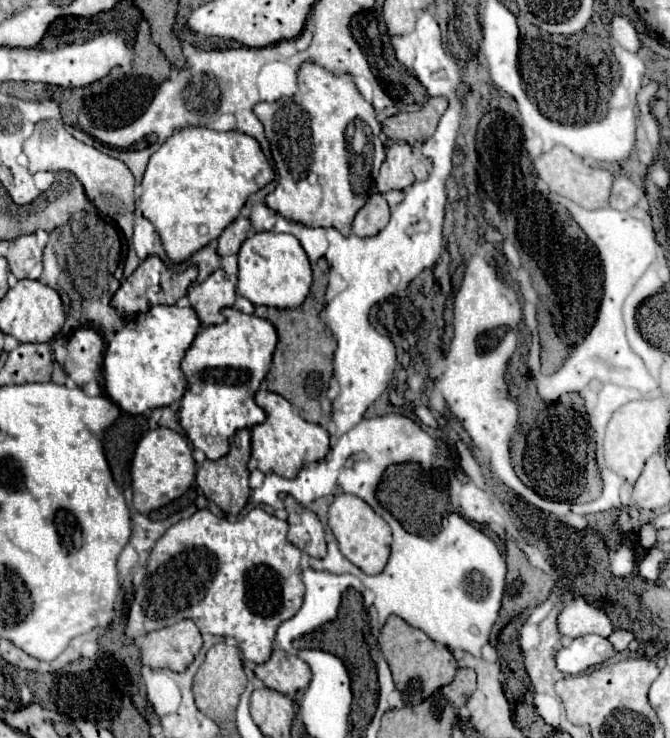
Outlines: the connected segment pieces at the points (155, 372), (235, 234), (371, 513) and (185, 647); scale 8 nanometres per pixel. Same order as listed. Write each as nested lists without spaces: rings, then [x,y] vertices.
[[[152,305],[146,313],[138,313],[132,321],[128,321],[120,331],[114,333],[112,341],[106,347],[104,353],[104,389],[106,395],[118,403],[126,413],[140,415],[146,409],[166,407],[182,399],[186,381],[180,371],[180,361],[190,347],[190,343],[196,337],[196,331],[200,329],[200,321],[194,315],[192,307],[176,307],[176,305]]]
[[[240,215],[238,219],[234,219],[234,221],[222,231],[222,235],[218,237],[218,253],[220,253],[222,257],[236,253],[236,251],[240,249],[242,241],[248,237],[250,227],[252,227],[252,225],[250,225],[250,219],[248,219],[248,217]]]
[[[348,493],[336,495],[328,509],[328,527],[338,539],[340,551],[348,561],[352,561],[356,567],[360,567],[368,575],[376,575],[378,571],[382,571],[390,555],[392,533],[388,523],[364,499],[356,495],[348,495]]]
[[[182,619],[170,627],[152,631],[144,637],[142,665],[150,669],[184,671],[202,647],[202,637],[192,619]]]

